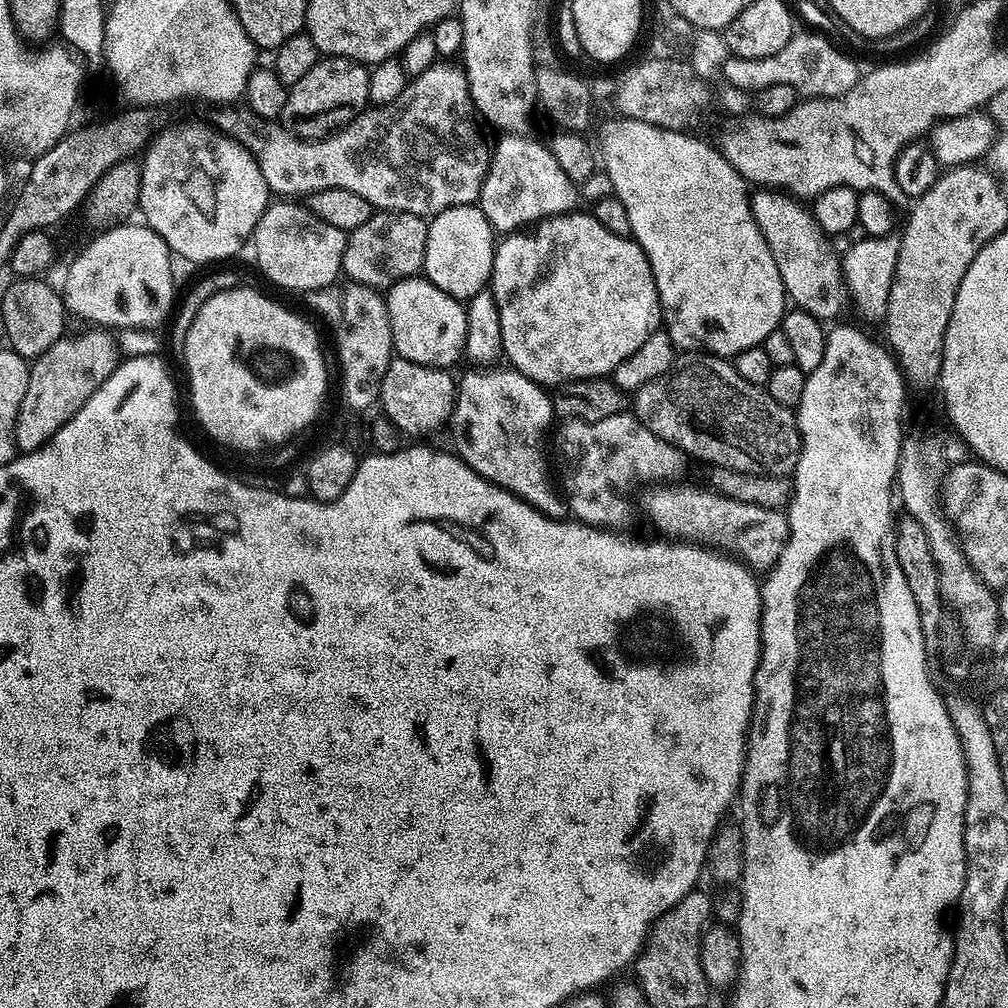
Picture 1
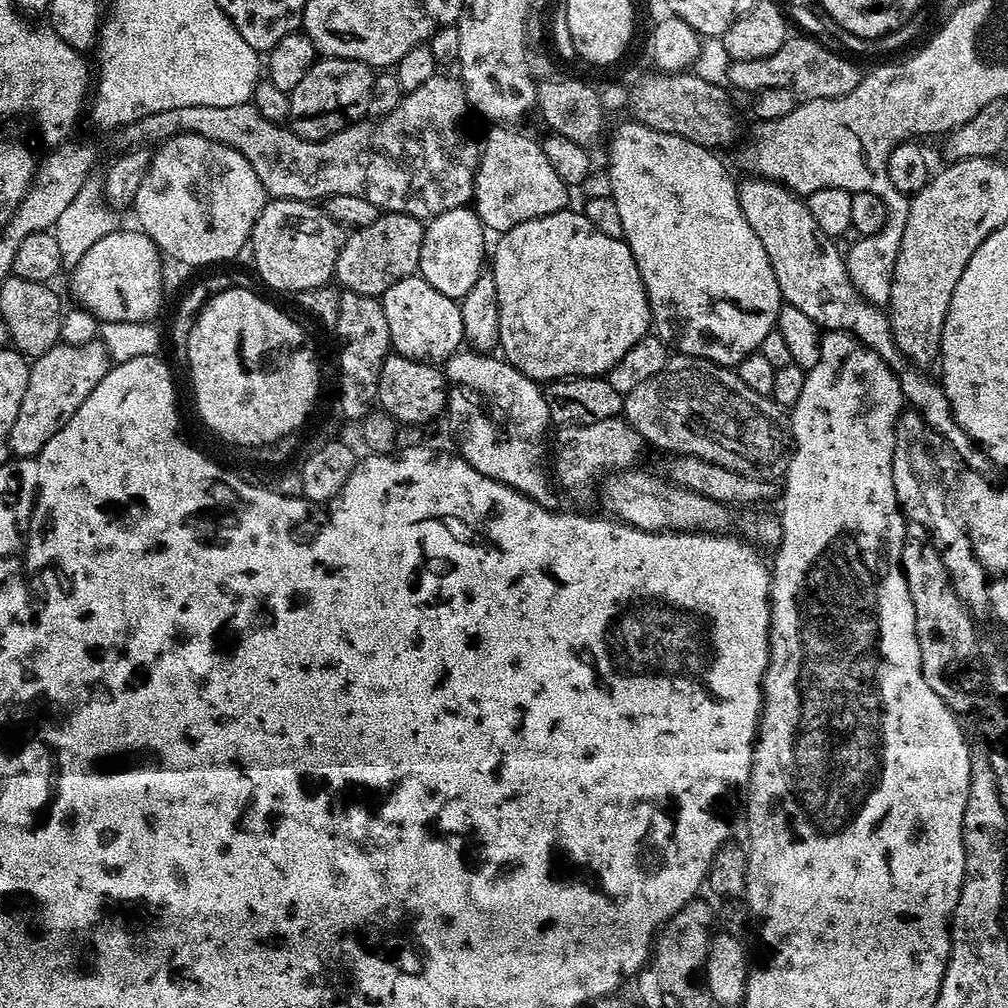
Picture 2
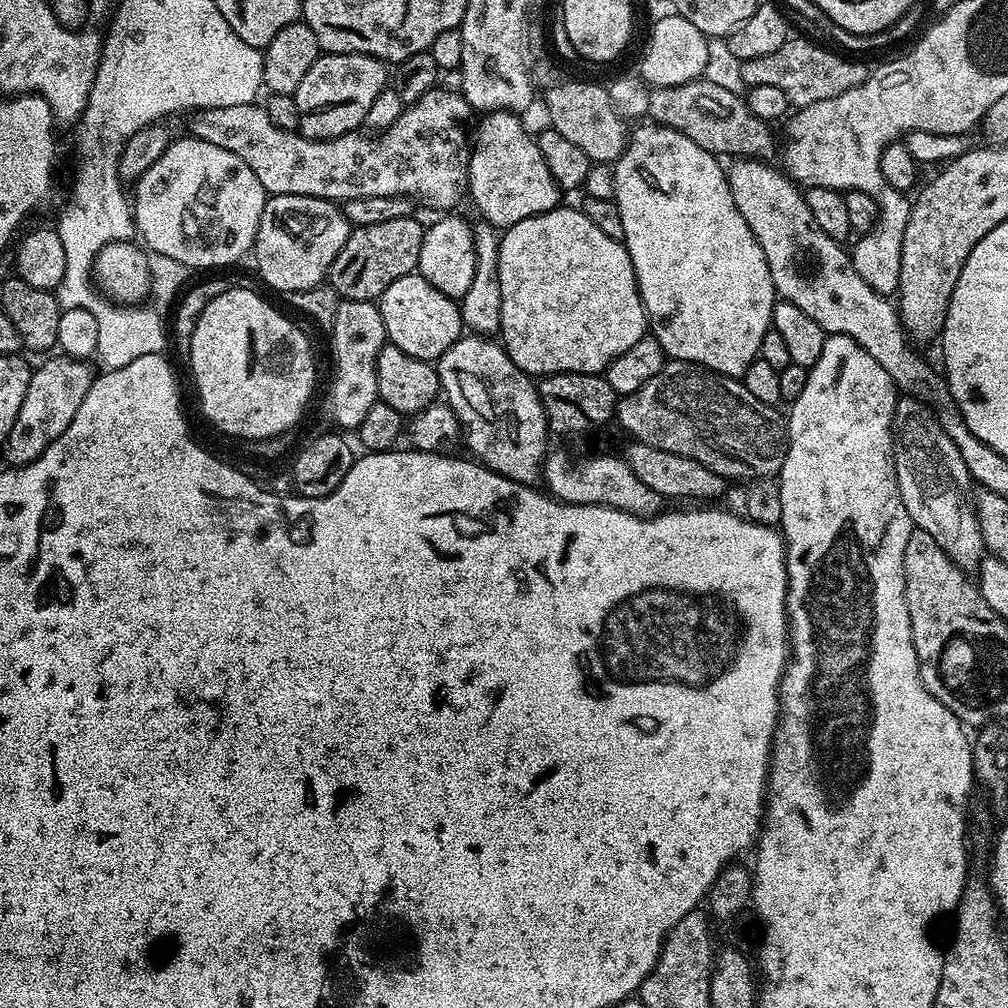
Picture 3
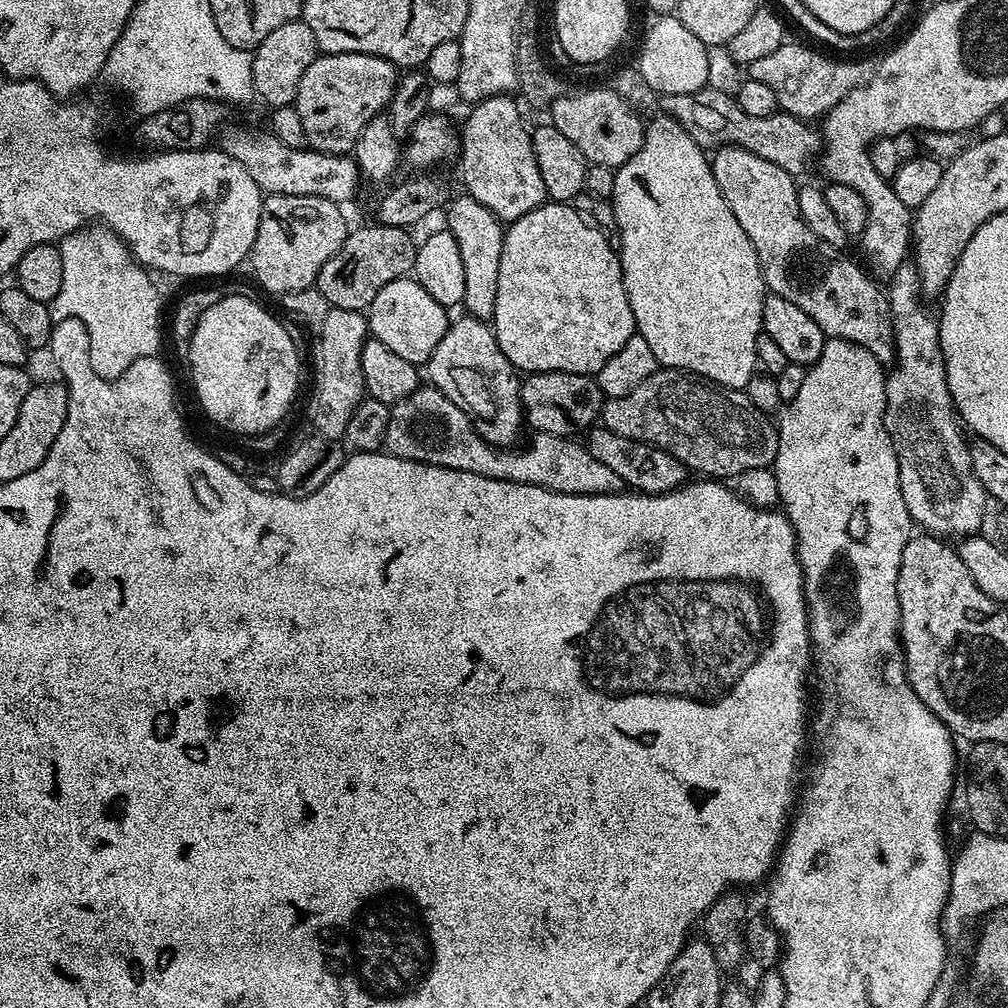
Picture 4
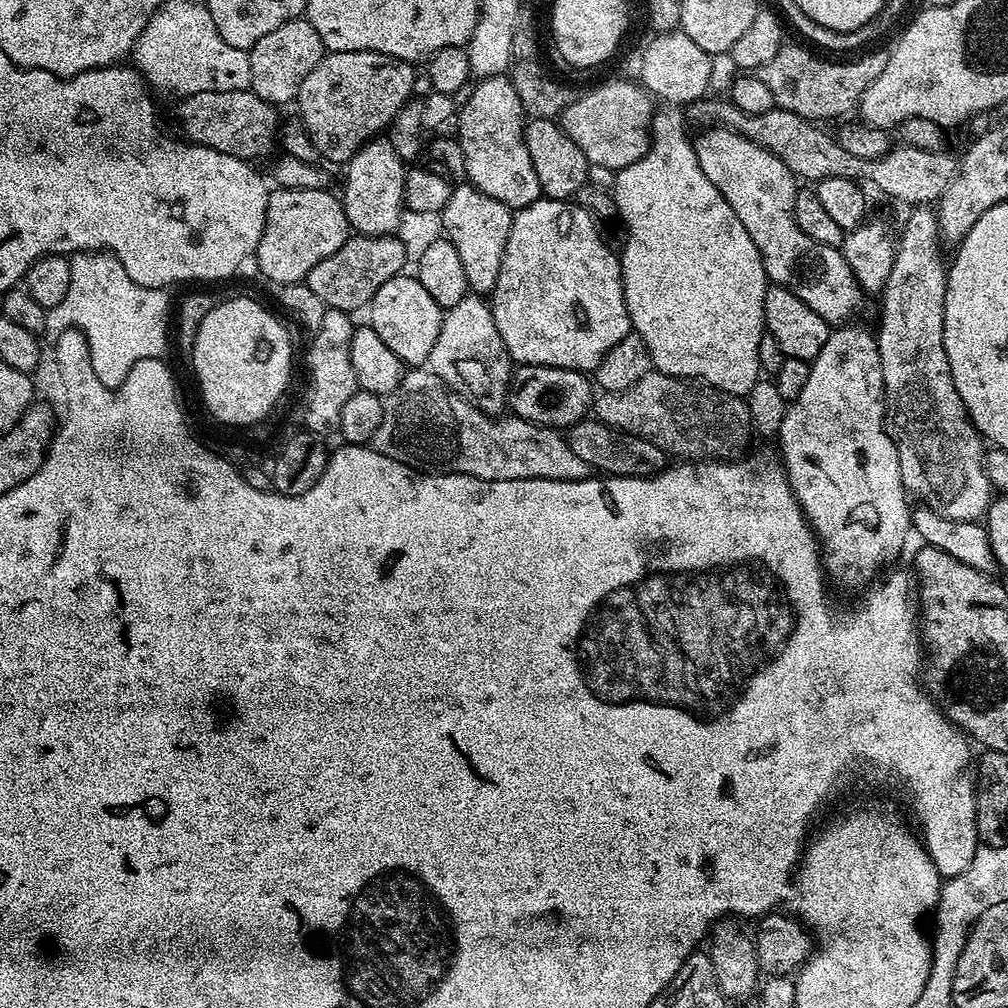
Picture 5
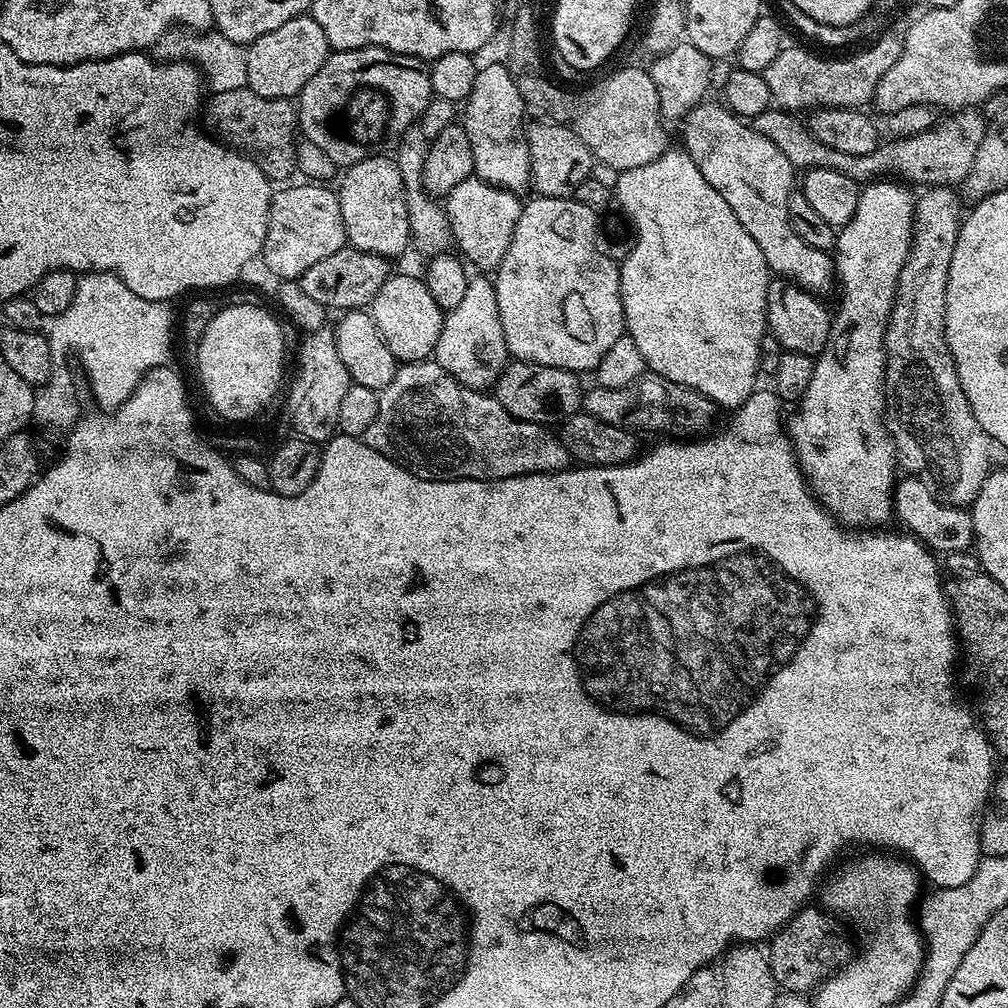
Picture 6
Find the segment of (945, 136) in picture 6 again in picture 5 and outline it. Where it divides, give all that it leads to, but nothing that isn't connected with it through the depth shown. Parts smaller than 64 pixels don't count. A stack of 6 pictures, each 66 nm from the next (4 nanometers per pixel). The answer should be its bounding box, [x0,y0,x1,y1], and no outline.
[687,98,958,206]

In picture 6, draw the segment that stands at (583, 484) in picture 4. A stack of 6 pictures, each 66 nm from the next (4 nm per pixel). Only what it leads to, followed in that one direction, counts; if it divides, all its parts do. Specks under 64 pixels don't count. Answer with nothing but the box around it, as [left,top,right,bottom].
[363,359,570,480]

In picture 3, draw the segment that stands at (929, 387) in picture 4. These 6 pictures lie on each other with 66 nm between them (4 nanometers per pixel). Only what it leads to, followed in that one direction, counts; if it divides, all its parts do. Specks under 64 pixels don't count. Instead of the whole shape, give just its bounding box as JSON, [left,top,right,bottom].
[890,394,986,570]

